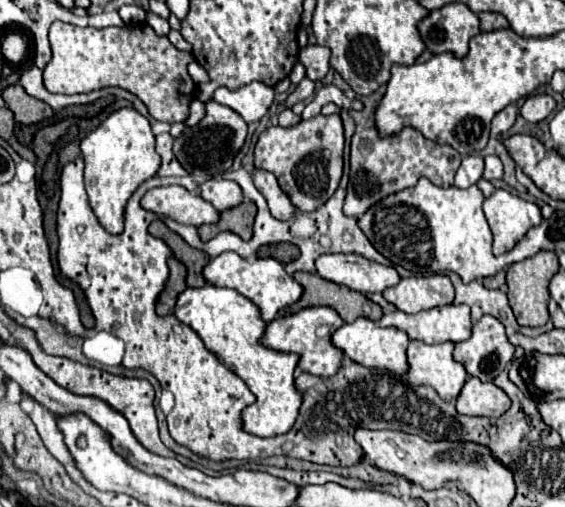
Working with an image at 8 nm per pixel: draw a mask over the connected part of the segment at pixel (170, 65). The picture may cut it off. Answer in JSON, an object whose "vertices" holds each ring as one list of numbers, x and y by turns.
{"vertices":[[53,22,49,28,49,42,53,50,51,62,43,70,43,84,53,94,81,94,93,92,107,86,119,86,135,94,149,110,155,120,161,122,183,122,187,118,187,106,193,100,195,84,187,74,187,64,193,60,189,52,179,52,167,36,157,36,147,22,119,28,79,28,65,22]]}

